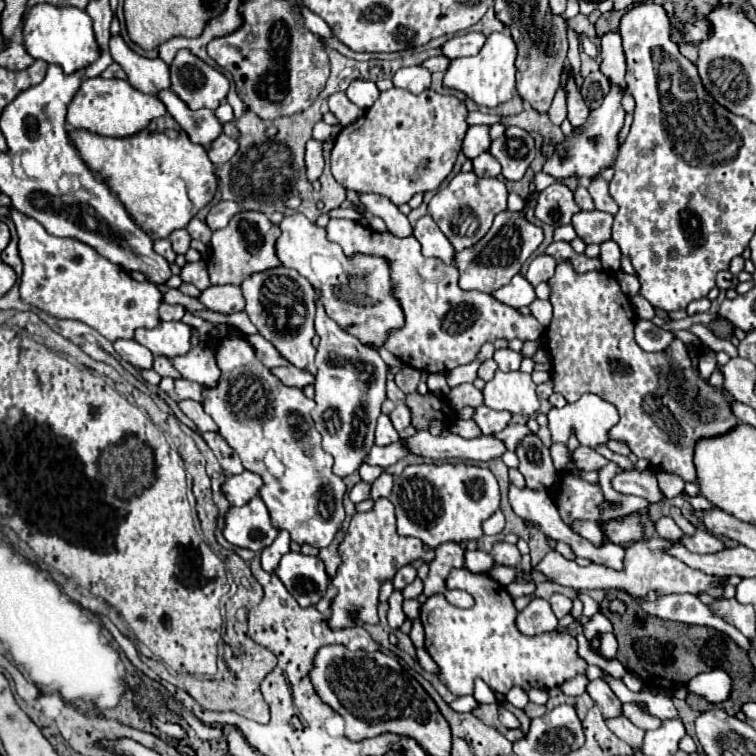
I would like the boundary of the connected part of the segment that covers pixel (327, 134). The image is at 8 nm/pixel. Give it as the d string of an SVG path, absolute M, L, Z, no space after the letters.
M317 122L315 128L313 128L313 138L319 140L319 142L325 142L329 138L335 138L339 132L341 132L341 124L327 124L327 122Z

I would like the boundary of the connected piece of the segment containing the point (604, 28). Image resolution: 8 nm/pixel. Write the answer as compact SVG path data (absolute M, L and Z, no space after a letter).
M613 10L613 12L603 14L603 16L597 20L597 24L595 24L597 34L599 34L599 36L605 36L607 32L619 32L619 20L621 20L623 14L625 14L623 10L619 10L619 12Z

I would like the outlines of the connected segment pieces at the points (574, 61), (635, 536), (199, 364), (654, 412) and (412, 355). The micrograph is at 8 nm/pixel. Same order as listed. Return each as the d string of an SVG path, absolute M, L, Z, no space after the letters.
M569 28L567 34L569 34L569 56L567 58L569 58L569 62L571 62L573 70L575 70L575 78L577 78L577 84L581 88L583 78L579 76L579 64L581 64L581 60L579 60L579 34L573 28Z
M627 516L625 520L611 520L603 526L607 538L615 544L619 542L629 542L629 540L641 540L643 534L643 522L647 518L643 516Z
M197 344L191 352L177 356L171 360L175 368L181 372L183 378L191 382L199 382L205 388L215 388L219 382L219 366L215 358L215 346L211 344Z
M561 262L555 270L555 276L549 278L547 284L551 288L549 302L553 304L553 320L545 332L545 348L551 354L555 392L559 392L567 402L579 400L585 392L603 396L603 400L617 406L621 416L619 424L611 428L613 440L627 442L631 452L637 458L649 460L649 466L655 472L671 472L681 476L685 482L697 484L697 470L693 464L695 444L703 438L723 436L739 424L731 410L735 398L723 386L715 388L701 378L699 368L695 368L689 358L689 348L679 338L671 340L671 344L664 350L666 354L645 352L633 338L635 314L631 302L621 292L615 276L609 272L577 274L571 264Z
M331 218L327 236L329 240L337 242L347 254L363 252L371 256L387 256L387 260L391 260L393 292L403 306L405 326L391 332L385 348L407 366L413 366L427 374L447 374L461 364L473 362L485 342L495 342L497 338L519 338L523 342L537 340L545 330L533 314L521 314L517 308L495 300L491 294L461 290L457 266L447 266L441 260L423 256L421 244L415 240L415 236L399 238L391 232L379 234L371 228L361 226L359 222L337 218Z

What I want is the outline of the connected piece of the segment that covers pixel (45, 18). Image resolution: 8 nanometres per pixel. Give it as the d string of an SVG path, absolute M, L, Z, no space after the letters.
M47 2L33 6L23 18L23 40L25 40L27 52L33 58L45 60L47 64L57 64L57 66L61 66L61 70L65 74L83 70L101 56L99 44L93 34L91 18L87 16L85 10L79 10L73 6L57 8Z

